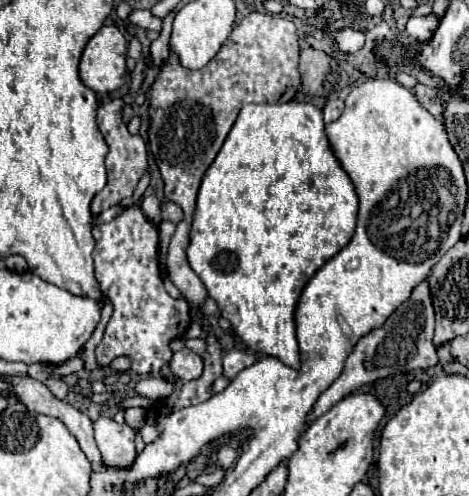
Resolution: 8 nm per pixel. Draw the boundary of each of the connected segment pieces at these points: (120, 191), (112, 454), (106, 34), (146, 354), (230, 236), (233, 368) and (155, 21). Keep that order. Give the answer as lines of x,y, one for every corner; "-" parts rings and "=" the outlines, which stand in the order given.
110,100
106,104
100,104
98,108
98,128
108,144
108,154
106,154
106,172
108,172
108,184
104,186
102,192
98,192
90,204
90,210
94,216
98,216
102,210
118,204
122,198
130,198
140,182
140,178
148,170
147,148
144,140
140,136
132,136
126,130
126,124
122,122
122,100
=
112,418
94,422
94,438
102,460
114,470
130,470
134,466
136,432
128,424
116,424
=
102,26
80,58
80,78
96,94
114,92
124,84
126,40
116,26
=
130,206
130,208
122,210
112,222
96,226
92,230
92,234
94,234
94,240
96,240
96,246
94,246
94,272
96,272
96,278
100,282
102,292
110,298
110,302
114,306
114,312
112,312
112,318
106,326
104,338
96,348
96,360
104,366
104,364
110,364
116,356
124,354
124,356
132,358
130,368
136,374
146,374
146,376
158,374
160,368
170,362
172,352
170,352
168,344
174,338
184,336
188,326
190,326
190,308
188,308
188,304
184,300
174,300
164,290
160,270
158,270
158,230
150,220
144,218
140,208
=
291,100
286,104
246,104
240,110
240,116
234,122
234,126
232,126
224,146
220,148
216,160
212,162
212,166
208,168
208,172
202,178
196,214
194,214
194,222
190,228
190,242
186,248
190,268
200,276
200,280
204,282
204,286
208,290
208,296
218,304
222,316
232,322
234,332
244,340
244,344
254,352
280,358
290,368
300,368
296,326
294,326
294,308
296,308
296,302
300,298
300,292
306,286
306,280
312,278
314,272
326,260
336,256
350,242
354,228
356,228
356,212
358,212
358,196
356,196
354,184
330,148
330,142
324,134
324,122
320,120
320,114
322,114
320,108
316,108
314,104
296,100
=
230,350
230,352
224,354
224,360
222,360
222,364
224,364
224,376
232,380
232,378
236,378
244,368
252,366
254,362
256,362
256,356
254,356
254,354
246,352
246,350
=
134,10
130,14
130,22
134,22
136,26
140,26
144,30
160,30
162,28
162,20
158,16
154,16
150,10

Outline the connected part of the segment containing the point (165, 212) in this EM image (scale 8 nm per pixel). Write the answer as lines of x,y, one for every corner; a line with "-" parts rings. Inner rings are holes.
164,202
162,204
162,220
170,220
170,222
178,224
182,220
182,210
178,210
178,206
172,202

